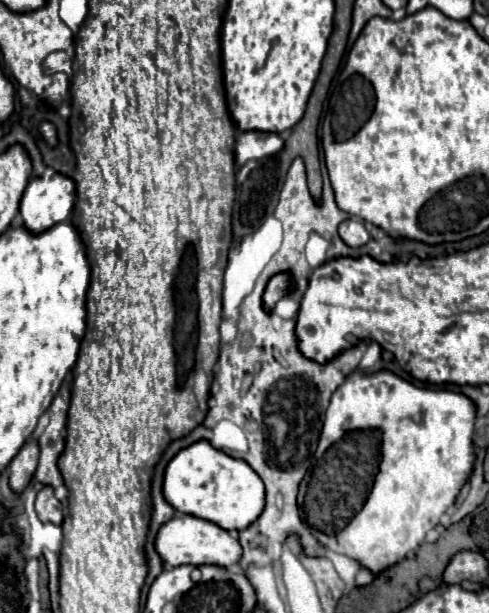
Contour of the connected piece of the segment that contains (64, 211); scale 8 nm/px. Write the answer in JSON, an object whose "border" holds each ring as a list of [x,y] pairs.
{"border":[[[56,172],[54,176],[36,176],[30,180],[20,202],[24,226],[30,232],[44,232],[46,228],[68,220],[76,200],[74,180]]]}

